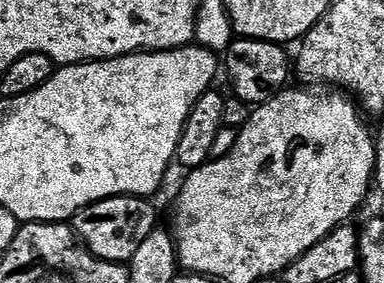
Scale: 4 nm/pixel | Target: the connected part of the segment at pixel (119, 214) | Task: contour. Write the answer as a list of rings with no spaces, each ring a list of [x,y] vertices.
[[[111,196],[86,206],[74,218],[74,231],[80,243],[100,260],[127,265],[138,246],[158,227],[156,208],[151,199],[143,196]]]

